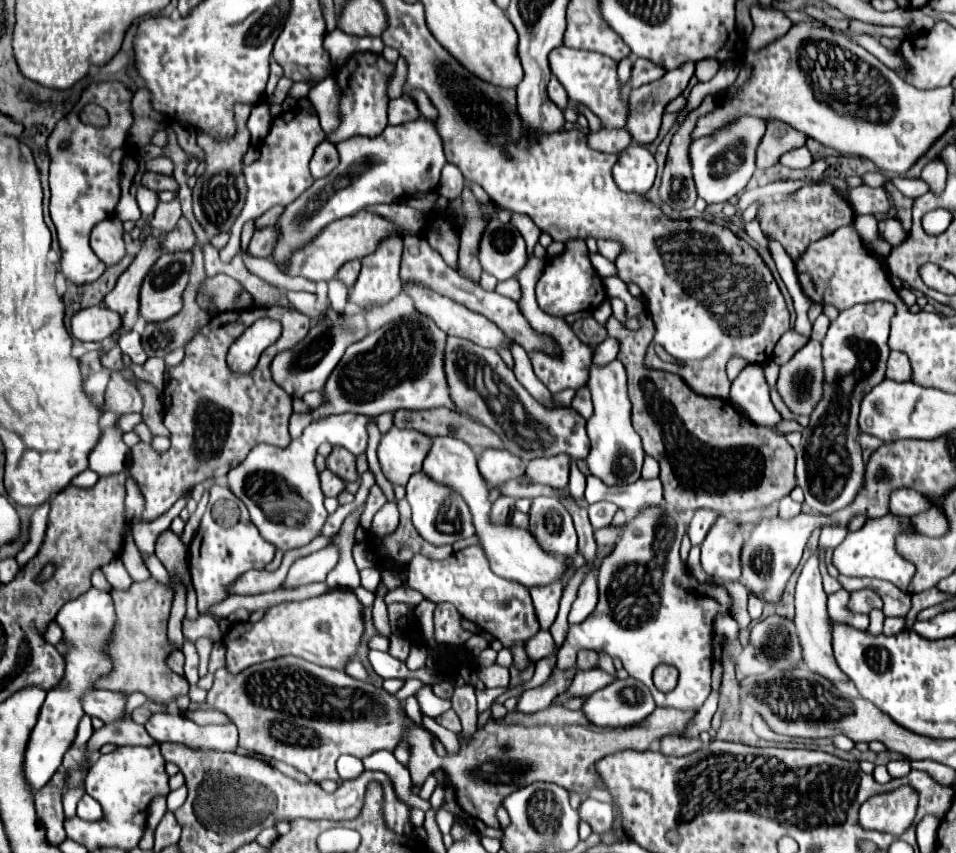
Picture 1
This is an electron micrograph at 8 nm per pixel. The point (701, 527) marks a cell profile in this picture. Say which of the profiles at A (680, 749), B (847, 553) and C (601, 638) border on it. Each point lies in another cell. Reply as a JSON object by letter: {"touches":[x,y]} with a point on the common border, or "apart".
{"A":"apart","B":"apart","C":{"touches":[688,525]}}

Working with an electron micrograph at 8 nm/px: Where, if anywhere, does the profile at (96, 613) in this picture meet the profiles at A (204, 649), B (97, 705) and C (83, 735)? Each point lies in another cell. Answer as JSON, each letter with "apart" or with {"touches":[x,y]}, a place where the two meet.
{"A":"apart","B":{"touches":[82,701]},"C":{"touches":[77,730]}}

